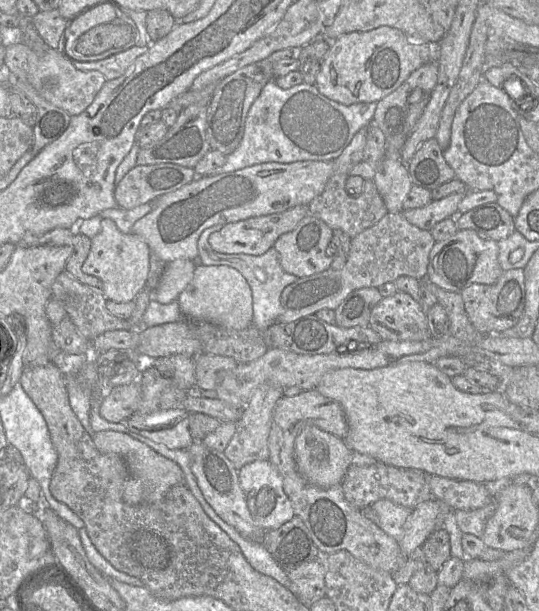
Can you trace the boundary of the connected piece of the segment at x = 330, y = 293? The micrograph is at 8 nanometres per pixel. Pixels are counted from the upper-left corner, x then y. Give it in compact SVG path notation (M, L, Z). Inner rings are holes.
M388 212L378 222L364 229L350 241L345 265L341 269L327 270L308 277L297 278L281 294L282 314L277 322L290 323L321 309L335 310L354 290L394 282L400 276L417 280L427 277L430 251L435 240L428 230L409 223L402 212Z

